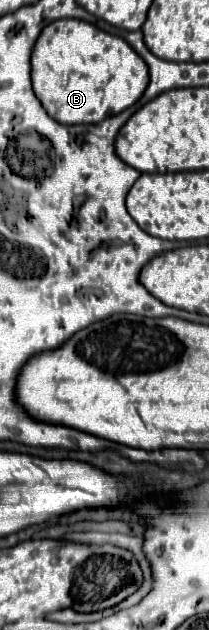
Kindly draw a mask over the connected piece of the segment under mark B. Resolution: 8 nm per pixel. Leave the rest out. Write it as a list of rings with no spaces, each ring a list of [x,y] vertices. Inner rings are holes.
[[[61,19],[43,27],[31,53],[33,91],[45,111],[63,125],[99,123],[131,107],[147,89],[147,65],[121,37],[79,19]]]

